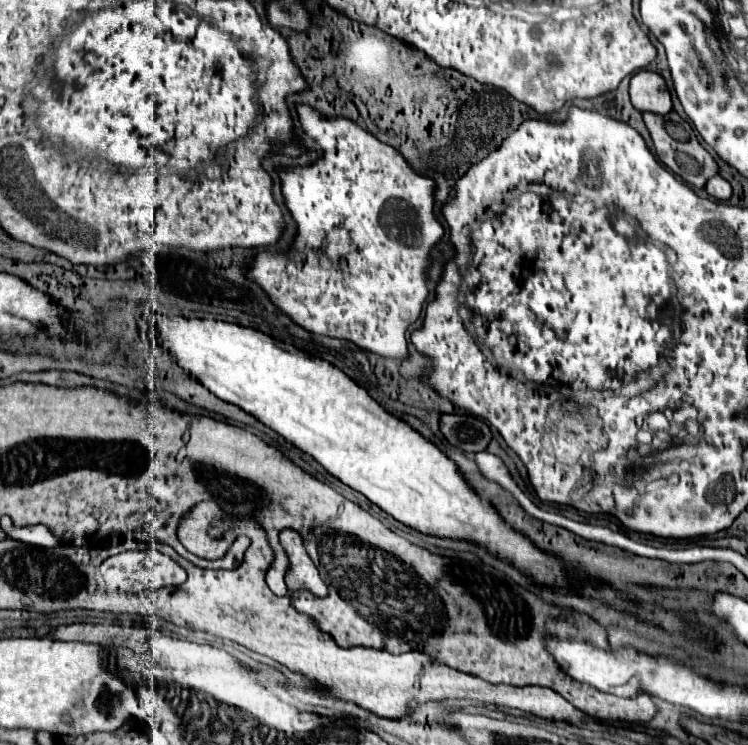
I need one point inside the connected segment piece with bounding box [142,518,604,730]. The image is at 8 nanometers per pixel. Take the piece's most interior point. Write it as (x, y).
(243, 609)

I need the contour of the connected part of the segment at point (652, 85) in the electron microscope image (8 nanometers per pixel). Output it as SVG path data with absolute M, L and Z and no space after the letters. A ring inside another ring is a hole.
M640 70L630 80L630 98L640 112L668 114L672 110L672 96L664 78L656 72Z

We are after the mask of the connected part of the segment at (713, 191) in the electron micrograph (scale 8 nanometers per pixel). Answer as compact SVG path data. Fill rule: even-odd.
M714 176L706 184L706 192L716 200L728 200L732 196L732 186L722 176Z

